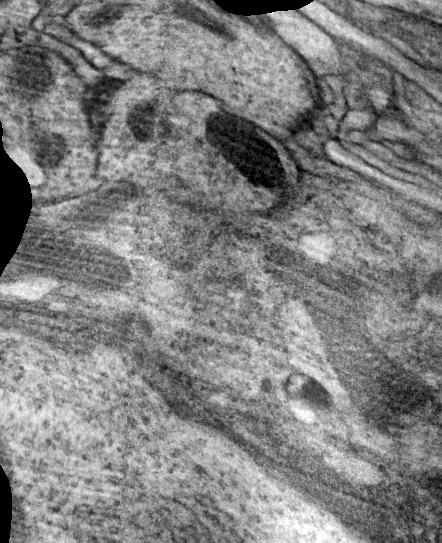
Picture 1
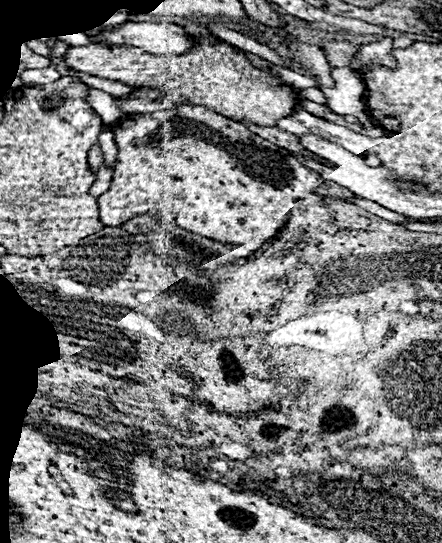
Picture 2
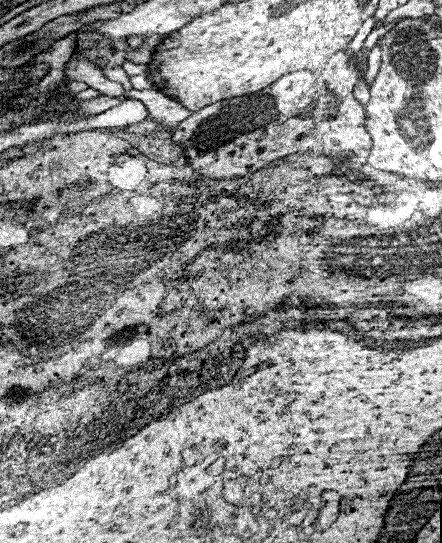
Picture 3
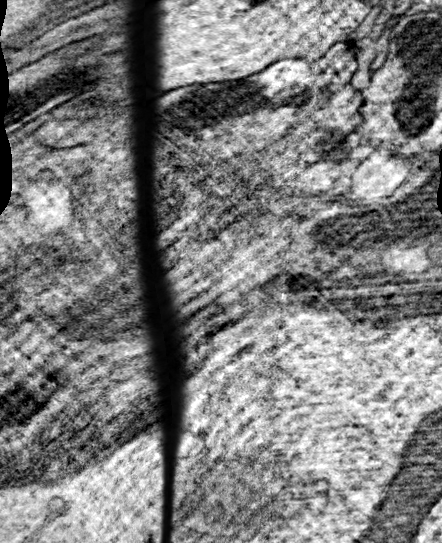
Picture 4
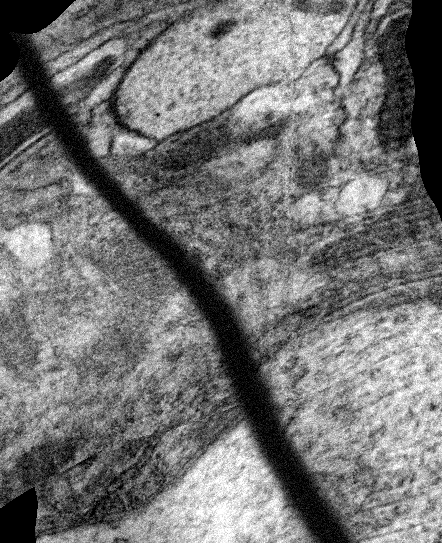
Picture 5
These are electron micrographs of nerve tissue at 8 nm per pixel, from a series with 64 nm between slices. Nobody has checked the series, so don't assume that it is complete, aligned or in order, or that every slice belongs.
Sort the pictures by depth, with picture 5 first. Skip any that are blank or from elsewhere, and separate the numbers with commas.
5, 4, 3, 1, 2

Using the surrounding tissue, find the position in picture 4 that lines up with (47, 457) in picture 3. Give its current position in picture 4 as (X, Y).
(90, 438)

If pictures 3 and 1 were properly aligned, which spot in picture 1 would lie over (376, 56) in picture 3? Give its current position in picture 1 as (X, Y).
(73, 80)

